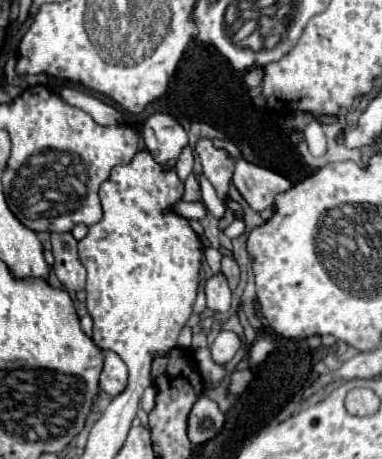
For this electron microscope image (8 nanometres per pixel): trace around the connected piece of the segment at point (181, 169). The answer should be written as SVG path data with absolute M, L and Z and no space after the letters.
M186 146L176 162L176 172L178 172L180 180L184 180L192 172L192 166L194 166L194 150L192 150L192 146Z

